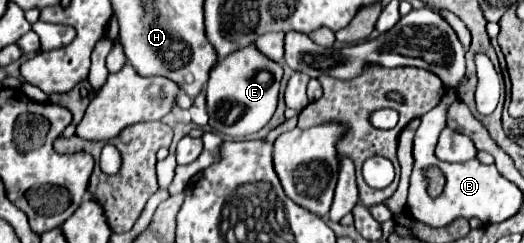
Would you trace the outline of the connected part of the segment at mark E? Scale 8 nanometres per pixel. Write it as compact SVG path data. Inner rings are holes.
M254 45L234 51L226 59L218 61L206 83L206 105L210 115L208 125L228 137L246 137L260 131L276 111L280 79L282 67L258 53Z

